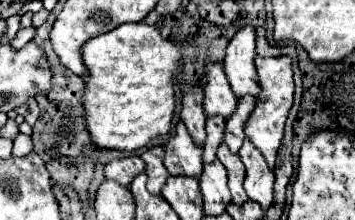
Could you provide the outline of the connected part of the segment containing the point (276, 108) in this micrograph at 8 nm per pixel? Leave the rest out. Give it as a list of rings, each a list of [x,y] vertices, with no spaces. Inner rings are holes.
[[[281,55],[281,57],[255,57],[255,67],[259,75],[259,85],[261,93],[257,95],[257,105],[251,111],[247,125],[245,125],[245,135],[251,139],[251,143],[263,153],[267,159],[269,167],[275,167],[275,157],[277,149],[283,139],[283,125],[289,115],[289,109],[293,105],[293,67],[291,67],[291,57]]]

